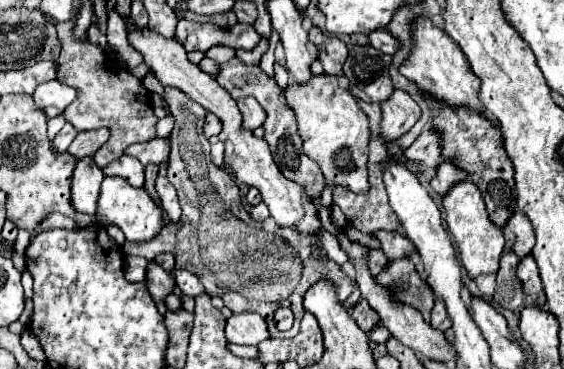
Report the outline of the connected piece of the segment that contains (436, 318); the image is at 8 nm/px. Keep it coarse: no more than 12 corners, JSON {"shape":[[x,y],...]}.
{"shape":[[440,298],[432,310],[432,326],[446,332],[452,320]]}

